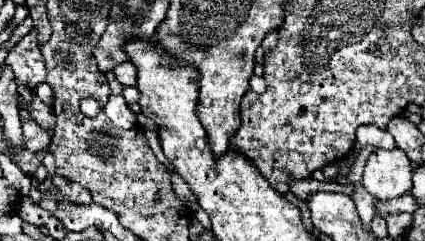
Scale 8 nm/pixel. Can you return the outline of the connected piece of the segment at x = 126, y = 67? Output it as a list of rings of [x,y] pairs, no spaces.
[[[126,61],[126,63],[116,65],[112,71],[114,71],[116,79],[118,79],[124,87],[126,87],[126,85],[136,85],[136,81],[138,81],[138,69],[136,69],[136,65],[132,65],[132,61]]]

